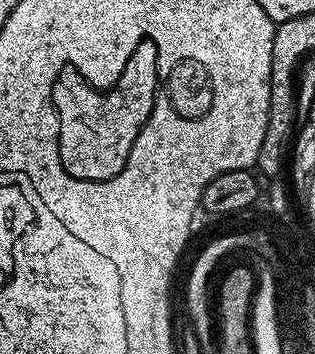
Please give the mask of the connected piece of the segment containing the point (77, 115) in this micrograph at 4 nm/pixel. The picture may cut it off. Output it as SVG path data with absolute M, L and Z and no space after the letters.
M149 39L140 42L120 80L108 90L95 89L73 66L61 69L52 85L52 102L60 124L59 152L64 170L88 182L115 177L126 166L127 156L150 118L159 85L158 49Z

